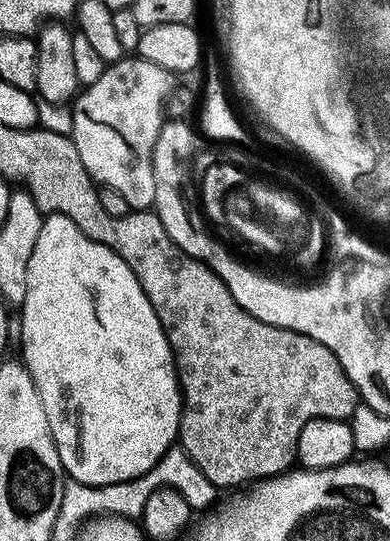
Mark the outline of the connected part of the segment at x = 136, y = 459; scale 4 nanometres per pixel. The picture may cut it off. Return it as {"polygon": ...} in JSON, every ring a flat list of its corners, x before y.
{"polygon":[[45,215,43,229,39,229,39,241,35,241,35,253,31,253,31,265,27,265,27,297,20,304,21,311,21,351,23,362,35,385,39,389,39,401,47,412,51,425,51,437,59,449,59,461,63,461,65,474,69,479,86,483,89,486,115,485,117,482,131,481,152,470,169,447,178,442,177,430,181,424,181,385,177,381,177,366,173,364,173,351,169,348,163,325,147,301,147,293,139,285,135,273,107,245,99,245,84,235,71,221,62,215]]}

